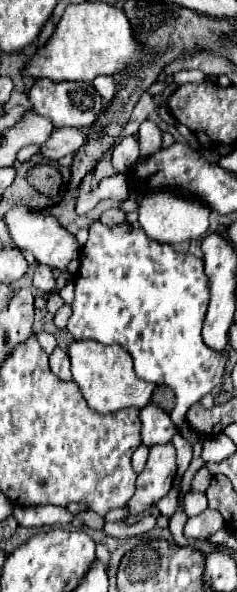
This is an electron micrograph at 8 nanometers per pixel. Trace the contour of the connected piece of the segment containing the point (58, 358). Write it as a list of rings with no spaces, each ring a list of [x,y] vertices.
[[[55,348],[53,354],[49,356],[49,362],[51,362],[53,374],[57,374],[61,380],[69,380],[71,378],[71,362],[69,362],[65,350]]]

